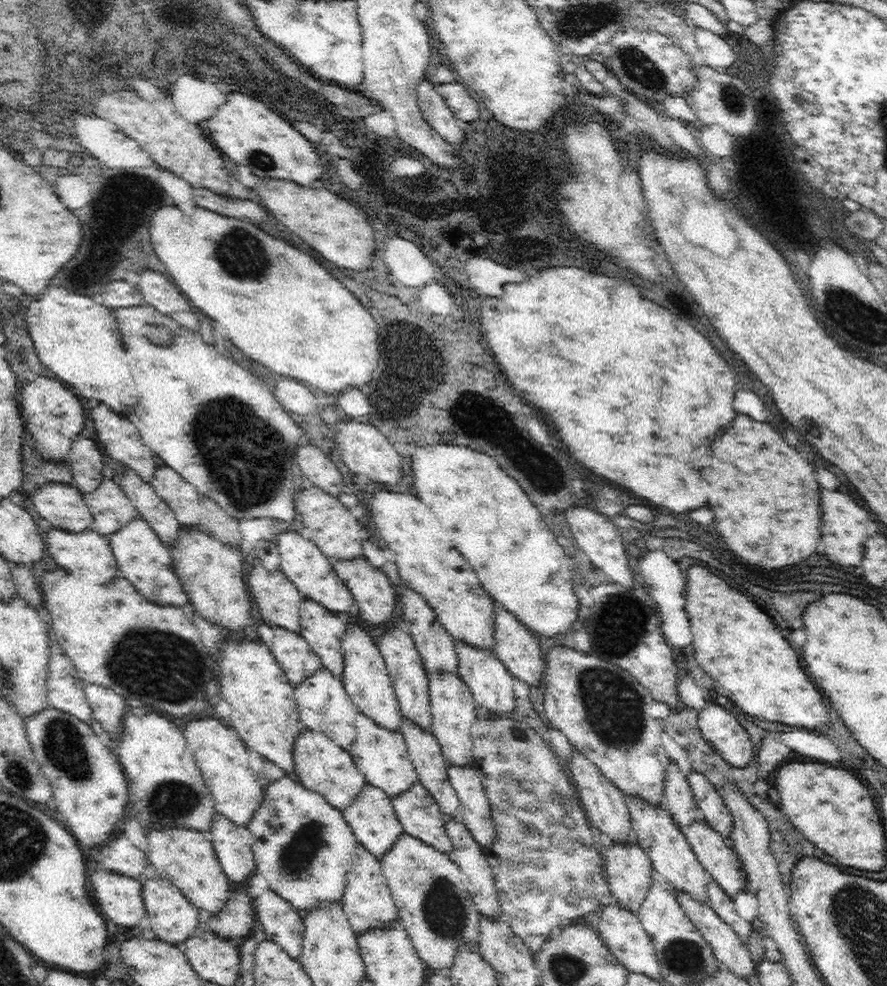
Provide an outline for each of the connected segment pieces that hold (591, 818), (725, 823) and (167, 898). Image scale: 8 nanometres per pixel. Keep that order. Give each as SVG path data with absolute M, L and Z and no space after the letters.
M575 751L572 752L572 761L569 766L576 780L576 795L580 797L580 803L589 826L594 826L600 834L604 834L612 842L612 846L628 846L634 843L629 809L621 792L615 790L581 754Z
M692 772L687 776L692 797L703 813L708 823L720 837L730 841L733 832L733 819L723 800L723 795L708 782L708 779L699 772Z
M156 876L148 879L141 892L146 914L150 917L151 930L158 940L164 943L176 944L186 942L192 936L198 926L198 909L194 908L190 901L176 888L169 879Z

